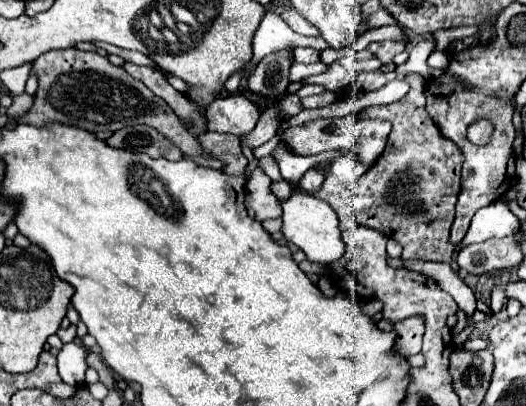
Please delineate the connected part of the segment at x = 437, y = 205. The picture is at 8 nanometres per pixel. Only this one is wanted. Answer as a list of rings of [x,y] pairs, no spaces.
[[[407,74],[405,82],[411,86],[411,90],[397,102],[381,104],[381,106],[369,106],[363,108],[357,114],[357,120],[367,118],[383,118],[393,124],[393,130],[387,138],[387,146],[381,154],[381,158],[375,162],[371,170],[367,170],[359,180],[359,198],[363,200],[357,206],[359,214],[339,214],[339,226],[341,230],[357,226],[355,222],[363,222],[365,226],[371,226],[385,234],[387,238],[399,242],[403,246],[403,260],[429,260],[429,262],[451,262],[453,256],[453,244],[449,242],[449,230],[455,218],[455,202],[459,194],[459,178],[461,178],[461,164],[463,154],[457,150],[457,144],[445,136],[441,136],[441,130],[437,130],[435,122],[429,118],[425,110],[425,78],[421,74]]]

